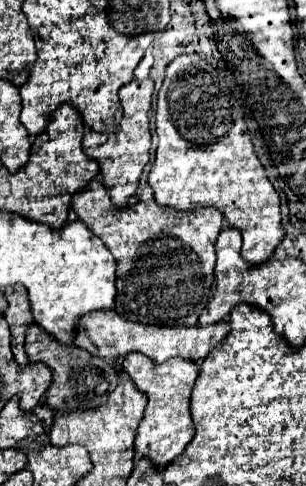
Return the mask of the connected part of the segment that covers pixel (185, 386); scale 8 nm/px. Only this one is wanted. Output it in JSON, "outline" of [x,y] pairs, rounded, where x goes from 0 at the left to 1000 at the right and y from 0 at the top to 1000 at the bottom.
{"outline":[[[422,724],[402,737],[402,757],[428,774],[428,782],[448,790],[461,807],[480,811],[487,831],[467,848],[467,860],[454,868],[448,901],[441,901],[441,930],[448,938],[480,938],[487,947],[513,955],[552,955],[565,942],[592,938],[605,918],[637,897],[637,877],[624,864],[618,844],[618,819],[637,794],[637,782],[650,774],[650,753],[631,741],[611,737],[559,737],[526,749],[487,741],[461,724]]]}

